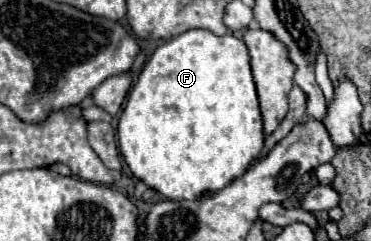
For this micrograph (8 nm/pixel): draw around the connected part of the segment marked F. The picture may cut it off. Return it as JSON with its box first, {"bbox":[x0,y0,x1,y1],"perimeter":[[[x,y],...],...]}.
{"bbox":[117,29,265,201],"perimeter":[[[189,29],[177,37],[171,37],[169,41],[161,43],[151,59],[145,63],[143,71],[139,73],[139,79],[137,83],[133,85],[129,97],[127,97],[127,103],[125,103],[125,109],[119,117],[119,127],[117,127],[117,137],[119,137],[119,149],[123,153],[123,159],[125,163],[129,165],[131,173],[141,179],[143,183],[147,183],[151,189],[159,191],[163,197],[167,199],[175,199],[175,201],[181,201],[181,199],[199,199],[201,195],[205,193],[215,193],[219,189],[223,189],[225,185],[229,185],[233,179],[241,177],[247,167],[251,165],[251,159],[257,157],[263,149],[263,143],[265,143],[265,131],[263,131],[263,119],[261,119],[261,109],[259,109],[259,99],[257,99],[257,91],[255,91],[255,83],[253,83],[253,75],[251,75],[251,65],[249,65],[249,51],[247,51],[247,45],[237,39],[235,35],[227,33],[227,35],[215,35],[207,29]]]}

